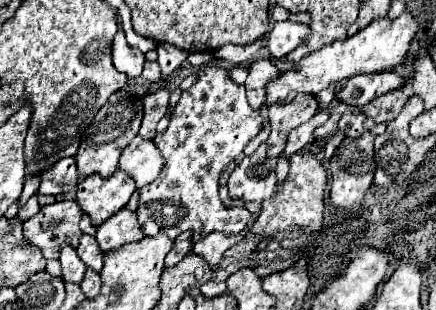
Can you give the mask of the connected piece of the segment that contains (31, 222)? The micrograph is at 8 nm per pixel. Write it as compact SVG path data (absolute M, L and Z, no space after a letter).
M54 202L54 204L42 206L38 214L34 214L24 222L24 238L28 244L38 248L44 258L58 258L64 246L74 246L74 248L78 246L82 236L82 230L78 226L80 218L82 218L82 210L78 202Z

